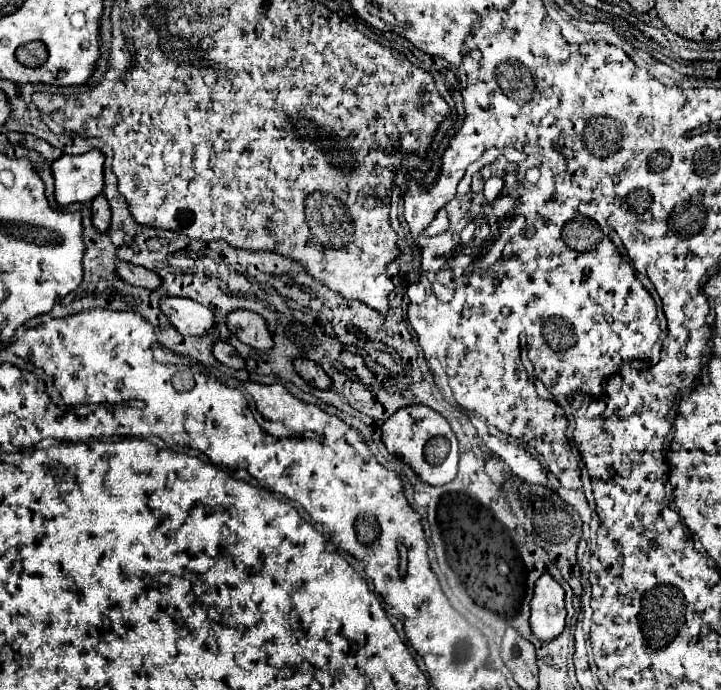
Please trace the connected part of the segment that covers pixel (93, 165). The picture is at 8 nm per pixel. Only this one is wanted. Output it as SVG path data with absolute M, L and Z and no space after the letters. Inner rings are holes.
M93 149L83 155L61 155L51 163L55 199L59 205L89 203L103 191L103 153Z

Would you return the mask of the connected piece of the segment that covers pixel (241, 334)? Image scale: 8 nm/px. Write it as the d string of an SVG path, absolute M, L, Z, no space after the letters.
M239 309L239 311L231 311L227 315L225 323L227 323L229 331L243 343L247 343L255 349L261 349L261 351L267 351L273 347L273 339L267 329L267 323L259 315L251 313L247 309Z

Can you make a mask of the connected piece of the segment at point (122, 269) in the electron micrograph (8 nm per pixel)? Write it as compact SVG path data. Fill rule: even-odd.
M117 261L115 273L119 275L119 279L123 279L123 281L129 283L129 285L147 287L147 289L157 289L157 287L161 285L157 273L153 273L153 271L149 271L149 269L143 269L143 267L139 267L139 265L133 265L133 263Z

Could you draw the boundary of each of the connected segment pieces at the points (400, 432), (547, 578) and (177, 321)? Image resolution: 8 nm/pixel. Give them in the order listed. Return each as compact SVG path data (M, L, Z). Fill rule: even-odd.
M427 405L401 407L383 423L383 443L387 451L399 457L403 463L415 469L415 473L429 485L445 485L455 479L459 449L457 437L451 431L447 419Z
M541 575L535 583L535 595L531 599L531 629L537 639L541 641L553 641L565 627L565 603L563 603L565 591L563 587L549 575Z
M161 297L159 309L181 335L203 337L215 325L215 315L205 305L187 297Z

